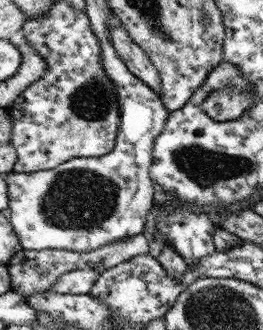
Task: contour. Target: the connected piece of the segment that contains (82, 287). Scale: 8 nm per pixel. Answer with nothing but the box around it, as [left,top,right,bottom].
[41,264,102,295]

